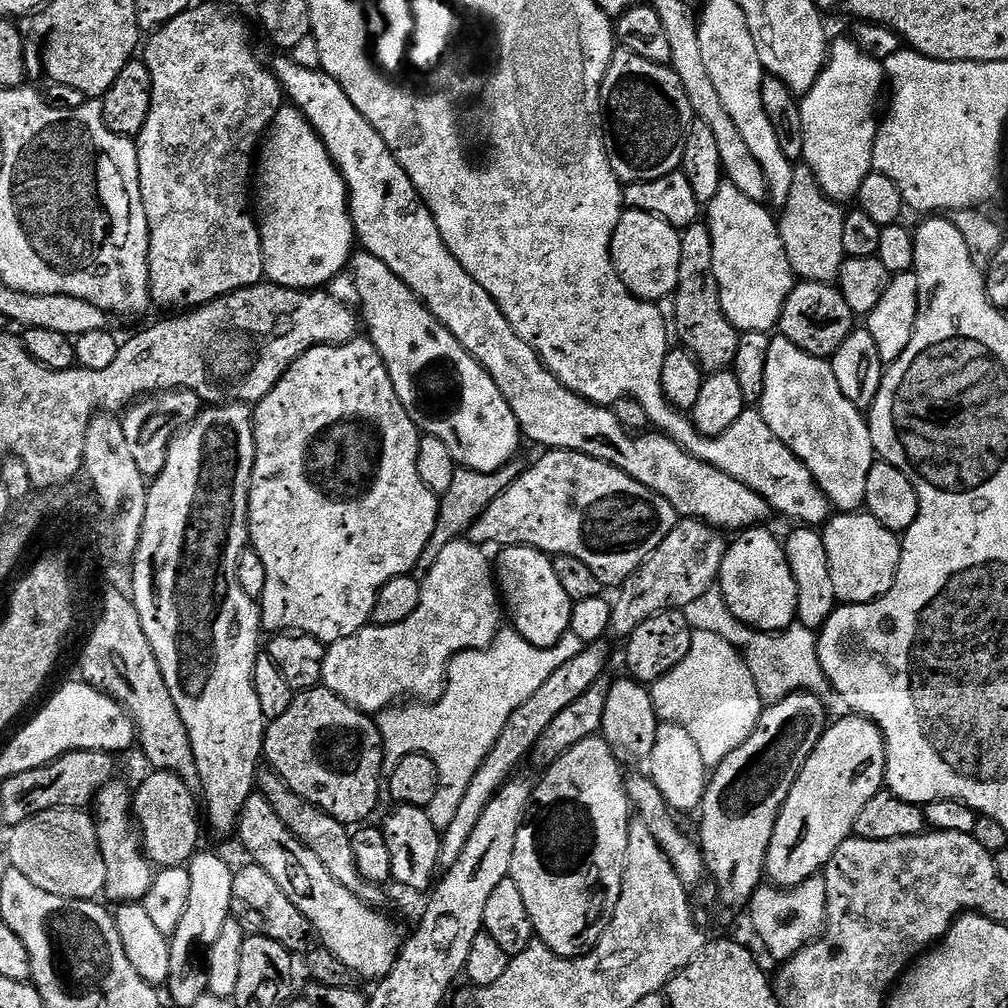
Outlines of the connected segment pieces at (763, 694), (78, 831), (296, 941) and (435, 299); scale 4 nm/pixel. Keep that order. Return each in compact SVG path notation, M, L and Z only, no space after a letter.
M716 586L702 594L702 598L690 602L690 606L686 606L682 611L693 632L718 634L718 638L726 638L730 646L739 650L740 657L746 662L754 678L754 686L758 686L758 694L765 705L782 702L782 698L795 692L813 692L828 706L837 703L836 691L832 689L832 684L820 665L818 636L813 629L797 622L782 632L759 632L756 628L751 628L750 625L734 618L734 614L730 614L726 598Z
M55 808L23 820L11 832L12 837L6 841L11 867L22 870L46 894L67 900L96 900L103 893L106 862L98 842L96 821L87 811Z
M245 862L232 873L231 919L240 923L247 935L274 938L274 942L286 946L293 954L303 953L314 940L310 918L306 918L306 914L302 914L302 910L298 910L290 898L286 898L282 886L278 886L278 882L274 882L274 878L270 878L262 866L251 862Z
M280 54L276 61L271 61L270 67L276 74L276 81L284 89L285 97L298 111L312 123L312 129L322 138L330 158L336 163L336 168L342 174L342 178L348 187L348 210L352 214L352 224L356 227L356 238L359 247L368 252L374 258L386 262L406 286L416 295L420 301L458 338L460 345L474 357L480 365L494 378L498 390L502 390L502 398L514 410L514 418L518 422L521 433L528 436L536 444L541 444L544 450L559 450L562 452L577 452L586 454L590 458L598 458L607 464L613 464L618 470L630 474L642 486L649 488L651 492L657 492L670 506L674 506L677 517L689 520L700 520L709 524L712 528L729 530L743 530L755 528L765 523L767 516L773 515L772 507L746 482L738 482L738 478L730 478L718 466L710 466L702 462L696 456L692 456L682 446L678 446L669 436L663 434L637 434L628 431L618 422L615 411L611 407L602 404L592 404L586 398L571 392L566 386L558 382L558 378L550 371L542 361L540 355L531 348L526 341L518 338L514 326L506 322L502 310L496 305L496 300L466 274L462 262L450 254L446 242L442 242L442 234L430 214L430 210L424 204L424 200L418 194L416 187L410 182L406 170L394 158L390 146L382 142L382 134L358 114L358 106L346 98L346 90L334 82L326 73L319 69L307 69L294 62L287 55Z

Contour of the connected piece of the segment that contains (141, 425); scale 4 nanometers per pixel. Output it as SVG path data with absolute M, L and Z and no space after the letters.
M176 388L173 392L155 393L154 400L157 400L160 405L157 406L153 416L148 416L149 401L144 398L137 400L122 416L126 443L128 443L138 470L142 470L142 474L146 478L155 478L164 469L168 457L168 448L173 440L188 425L193 424L202 411L202 402L198 398L198 394L194 394L185 388Z

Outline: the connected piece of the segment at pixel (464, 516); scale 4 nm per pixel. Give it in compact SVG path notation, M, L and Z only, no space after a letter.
M509 462L496 472L475 472L473 468L457 467L450 490L446 490L446 494L439 497L438 522L426 550L422 550L422 558L418 558L415 571L420 574L428 572L434 562L438 562L438 554L442 554L444 547L461 539L467 533L468 527L484 513L486 506L490 506L490 502L494 502L494 498L498 498L502 490L509 488L520 477L521 471L521 465L516 465L516 462Z

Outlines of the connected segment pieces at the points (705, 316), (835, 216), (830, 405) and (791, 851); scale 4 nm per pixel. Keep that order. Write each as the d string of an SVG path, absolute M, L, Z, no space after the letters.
M697 222L683 229L680 232L680 238L681 265L678 269L678 284L674 293L676 301L676 312L674 315L675 339L677 336L680 339L677 341L679 341L686 351L694 354L694 358L700 363L701 370L706 374L729 371L734 362L734 354L738 354L740 333L736 331L736 327L730 322L730 318L726 318L726 314L722 310L718 282L714 278L714 242L712 241L712 235L707 223Z
M807 166L794 167L794 182L790 182L790 194L779 209L778 223L782 246L793 273L801 281L832 284L840 279L840 268L845 262L842 246L842 226L845 209L831 200L818 184L814 170Z
M773 335L770 354L766 358L766 390L762 390L758 411L766 426L770 426L776 437L808 467L833 509L846 513L864 508L866 478L870 478L874 463L868 422L865 413L852 405L846 394L842 394L842 386L838 386L838 378L834 378L832 365L825 357L794 346L794 342L785 336Z
M847 714L841 720L833 719L824 729L818 746L806 758L806 766L798 774L774 826L774 838L770 838L770 850L766 854L764 870L767 879L778 888L793 888L806 882L812 876L819 876L827 868L834 850L842 846L852 836L854 822L866 807L866 802L874 798L885 787L886 746L884 735L872 720L864 716Z

